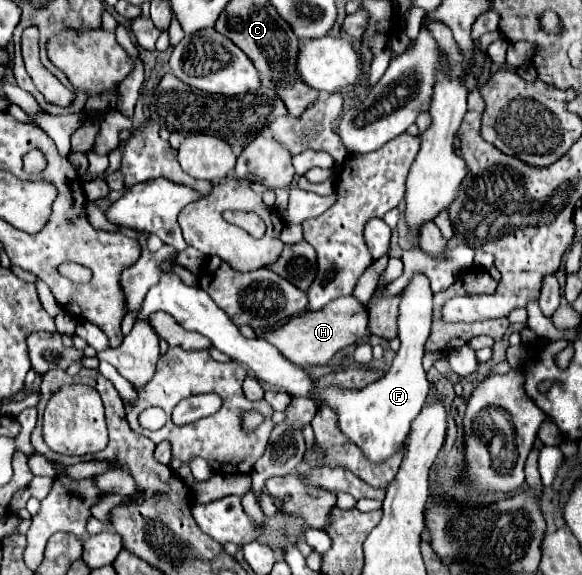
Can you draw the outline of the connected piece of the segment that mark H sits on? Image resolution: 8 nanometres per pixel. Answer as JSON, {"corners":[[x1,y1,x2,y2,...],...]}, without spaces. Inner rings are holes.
{"corners":[[346,296,334,300,320,312,306,312,302,316,288,320,284,326,260,336,266,338,270,344,274,344,290,362,308,368,308,366,324,366,338,350,358,344,366,334,368,334,366,306,358,302,356,296]]}

